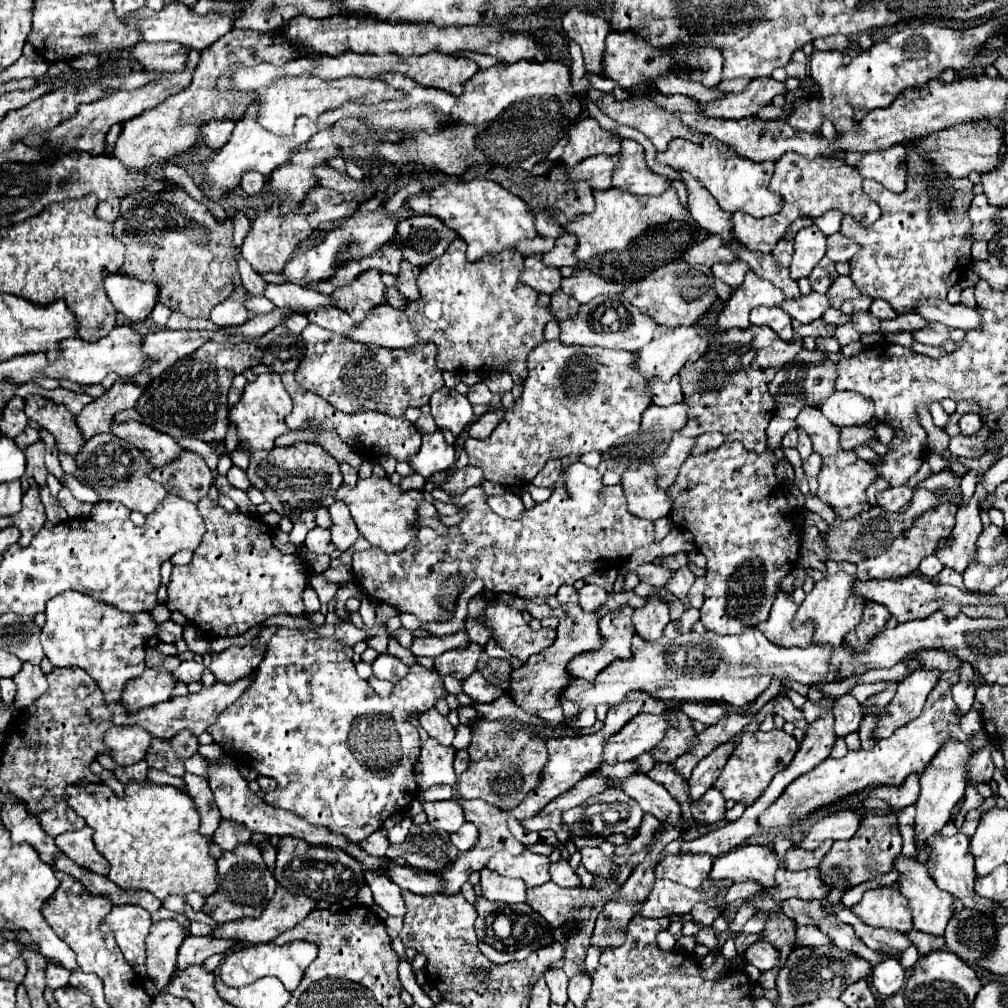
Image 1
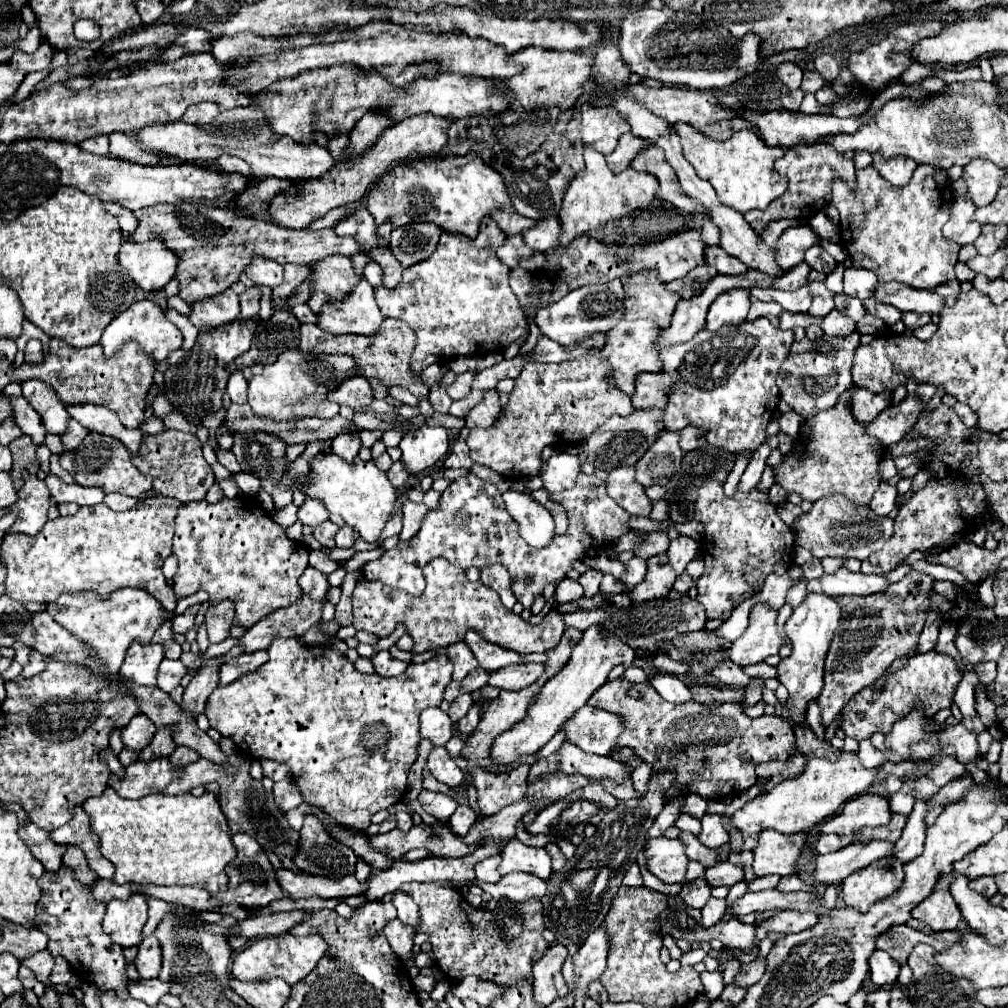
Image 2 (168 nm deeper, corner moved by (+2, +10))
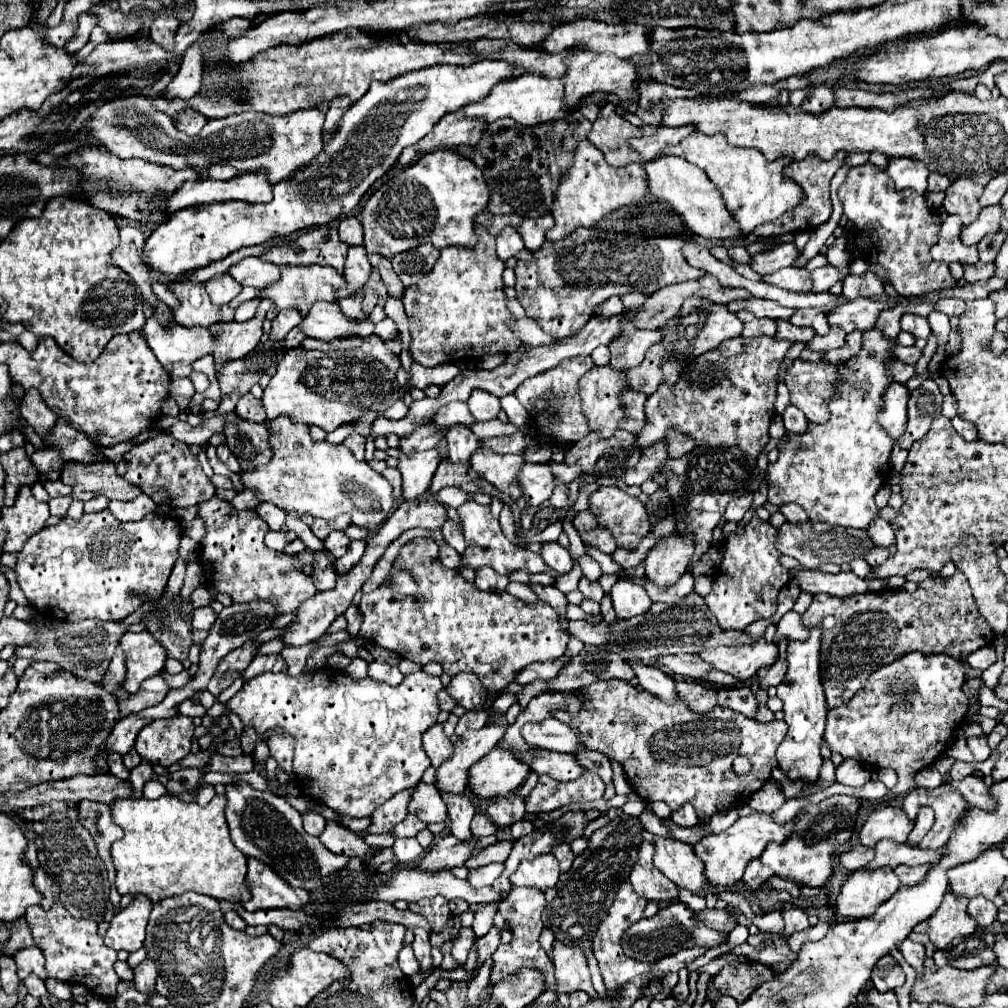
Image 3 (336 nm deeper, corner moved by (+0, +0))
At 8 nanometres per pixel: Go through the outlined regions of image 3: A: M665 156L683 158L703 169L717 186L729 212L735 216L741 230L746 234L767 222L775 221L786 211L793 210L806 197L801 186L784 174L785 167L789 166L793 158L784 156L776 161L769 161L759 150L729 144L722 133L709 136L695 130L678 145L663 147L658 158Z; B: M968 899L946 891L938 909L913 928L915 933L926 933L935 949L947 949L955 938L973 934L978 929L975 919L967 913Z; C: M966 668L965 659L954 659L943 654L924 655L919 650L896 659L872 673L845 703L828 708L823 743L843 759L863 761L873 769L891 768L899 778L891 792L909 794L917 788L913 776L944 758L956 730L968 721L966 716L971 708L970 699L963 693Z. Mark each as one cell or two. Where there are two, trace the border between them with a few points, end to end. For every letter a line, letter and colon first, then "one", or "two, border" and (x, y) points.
A: one
B: one
C: one

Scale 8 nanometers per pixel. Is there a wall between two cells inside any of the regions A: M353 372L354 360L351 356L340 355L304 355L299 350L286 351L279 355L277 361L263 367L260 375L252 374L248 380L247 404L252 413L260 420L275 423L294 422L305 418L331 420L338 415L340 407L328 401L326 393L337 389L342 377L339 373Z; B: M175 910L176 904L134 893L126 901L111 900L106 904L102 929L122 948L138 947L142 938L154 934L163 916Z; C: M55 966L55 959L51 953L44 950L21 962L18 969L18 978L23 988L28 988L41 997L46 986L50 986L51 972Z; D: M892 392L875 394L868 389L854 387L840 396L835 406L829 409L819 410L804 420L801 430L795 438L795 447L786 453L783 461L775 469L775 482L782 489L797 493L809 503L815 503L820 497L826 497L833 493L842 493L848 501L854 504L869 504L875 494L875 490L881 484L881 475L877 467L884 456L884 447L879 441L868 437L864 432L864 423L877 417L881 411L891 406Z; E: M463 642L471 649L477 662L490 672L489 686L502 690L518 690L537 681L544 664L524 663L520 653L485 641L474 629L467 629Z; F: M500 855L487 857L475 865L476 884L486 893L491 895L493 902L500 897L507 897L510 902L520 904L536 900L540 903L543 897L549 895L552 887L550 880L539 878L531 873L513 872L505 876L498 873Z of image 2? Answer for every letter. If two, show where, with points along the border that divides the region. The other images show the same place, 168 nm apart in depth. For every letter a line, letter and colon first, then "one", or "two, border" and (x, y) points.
A: one
B: two, border (146, 898), (147, 919), (142, 926), (142, 937)
C: two, border (21, 964), (28, 966), (35, 977), (46, 985)
D: two, border (852, 389), (848, 410), (858, 422), (863, 424)
E: two, border (523, 662), (506, 664), (490, 672)
F: two, border (501, 875), (494, 882), (476, 880)

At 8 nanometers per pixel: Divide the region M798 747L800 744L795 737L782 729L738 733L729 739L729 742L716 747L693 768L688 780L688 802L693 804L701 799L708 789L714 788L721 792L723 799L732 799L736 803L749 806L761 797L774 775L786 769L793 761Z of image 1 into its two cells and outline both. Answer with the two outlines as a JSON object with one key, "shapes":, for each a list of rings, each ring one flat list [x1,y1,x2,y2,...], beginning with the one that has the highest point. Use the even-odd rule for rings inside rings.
{"shapes":[[[773,729,769,732,761,730,755,732,742,732,729,739,732,751,727,758,725,768,715,781,714,789,721,792,723,799,732,799,744,806,754,803,771,784,774,775,783,771,793,761,800,744,792,734,782,729]],[[724,743,714,749,705,758,697,763,691,772,688,792,688,802,693,804,705,795,708,789,714,788,719,774,727,764,727,758,732,751,732,743]]]}

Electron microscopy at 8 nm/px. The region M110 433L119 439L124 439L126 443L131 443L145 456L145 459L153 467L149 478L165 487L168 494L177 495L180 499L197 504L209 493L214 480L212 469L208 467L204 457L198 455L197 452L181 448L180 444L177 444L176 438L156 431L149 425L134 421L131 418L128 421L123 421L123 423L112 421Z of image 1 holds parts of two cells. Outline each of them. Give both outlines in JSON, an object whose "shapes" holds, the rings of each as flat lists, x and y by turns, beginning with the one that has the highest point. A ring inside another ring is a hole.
{"shapes":[[[131,418,123,423,112,421,110,433,124,439,126,443,131,443,153,468,168,466,168,463,180,458,180,454,184,452,184,448,177,444,176,438]],[[187,449,168,466,153,468,149,478,165,487,168,494,194,504,207,496,214,480,204,457]]]}

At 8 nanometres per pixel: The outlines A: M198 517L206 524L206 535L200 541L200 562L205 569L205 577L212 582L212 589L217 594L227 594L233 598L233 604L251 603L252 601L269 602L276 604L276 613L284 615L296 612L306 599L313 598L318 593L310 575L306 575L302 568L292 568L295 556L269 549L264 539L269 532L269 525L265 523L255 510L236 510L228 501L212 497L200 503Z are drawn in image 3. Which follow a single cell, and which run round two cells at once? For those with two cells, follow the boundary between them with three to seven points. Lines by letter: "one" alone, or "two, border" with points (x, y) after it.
A: one

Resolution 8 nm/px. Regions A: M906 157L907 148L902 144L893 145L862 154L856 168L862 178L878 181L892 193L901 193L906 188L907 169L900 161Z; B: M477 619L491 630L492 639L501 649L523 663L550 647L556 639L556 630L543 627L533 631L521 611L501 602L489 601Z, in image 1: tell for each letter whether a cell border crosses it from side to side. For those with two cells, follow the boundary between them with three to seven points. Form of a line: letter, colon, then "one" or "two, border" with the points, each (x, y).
A: one
B: one

